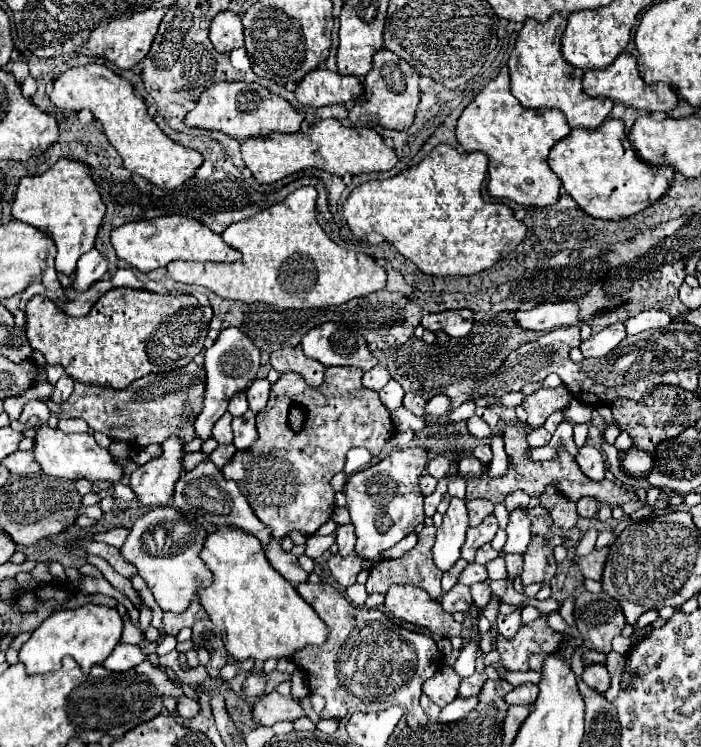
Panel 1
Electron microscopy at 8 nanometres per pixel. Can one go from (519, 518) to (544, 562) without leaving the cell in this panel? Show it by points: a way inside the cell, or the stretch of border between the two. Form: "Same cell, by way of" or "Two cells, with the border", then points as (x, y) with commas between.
Two cells, with the border (523, 555), (527, 551), (527, 548), (529, 547), (531, 541), (532, 522), (529, 516), (529, 510)

